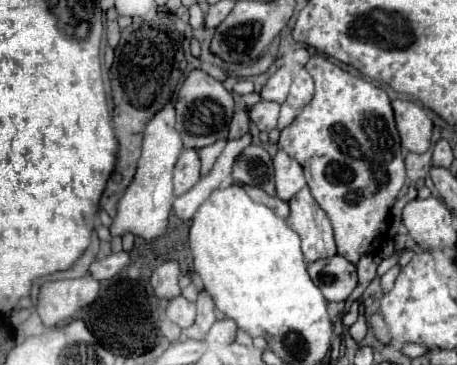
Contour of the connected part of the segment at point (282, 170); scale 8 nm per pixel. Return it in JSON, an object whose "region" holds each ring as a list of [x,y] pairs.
{"region":[[[279,151],[275,155],[273,167],[275,167],[277,197],[281,197],[283,201],[291,201],[295,197],[295,193],[307,185],[303,167],[293,157],[289,157],[285,151]]]}

